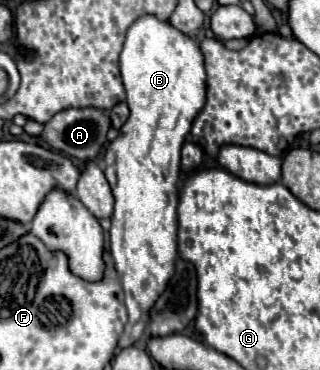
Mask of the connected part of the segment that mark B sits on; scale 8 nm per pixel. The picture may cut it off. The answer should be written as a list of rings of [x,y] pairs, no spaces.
[[[142,16],[128,28],[124,48],[120,54],[120,72],[128,96],[126,102],[130,108],[130,116],[120,128],[122,136],[112,140],[104,154],[106,162],[104,174],[112,186],[112,194],[116,200],[110,228],[110,252],[126,294],[128,322],[118,342],[120,348],[126,348],[144,336],[144,328],[150,320],[150,310],[174,274],[174,262],[178,256],[176,206],[178,206],[180,150],[192,128],[192,120],[204,106],[206,72],[204,56],[200,52],[198,42],[188,36],[180,36],[176,28],[168,28],[168,22],[160,22],[154,16]]]

